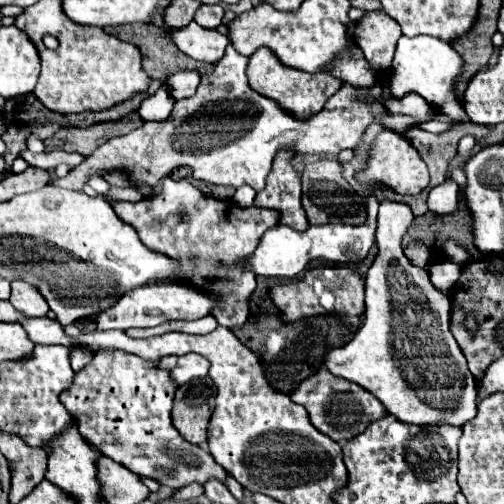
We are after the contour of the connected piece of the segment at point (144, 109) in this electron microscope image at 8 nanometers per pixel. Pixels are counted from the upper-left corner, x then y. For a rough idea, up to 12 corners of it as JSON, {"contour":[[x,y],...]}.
{"contour":[[166,87],[142,101],[138,113],[144,121],[168,119],[172,95]]}

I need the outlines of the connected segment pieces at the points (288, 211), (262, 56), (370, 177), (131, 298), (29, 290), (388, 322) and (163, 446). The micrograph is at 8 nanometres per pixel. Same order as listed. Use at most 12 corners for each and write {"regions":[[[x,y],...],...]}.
{"regions":[[[278,151],[254,207],[276,209],[278,223],[308,229],[294,151]],[[266,47],[248,61],[250,87],[308,119],[342,87],[284,67]],[[382,129],[356,179],[400,195],[428,187],[428,169],[406,137]],[[178,283],[126,291],[96,329],[192,321],[216,301]],[[11,282],[9,301],[28,317],[44,317],[48,303],[38,287]],[[378,211],[364,323],[324,365],[402,423],[464,425],[476,379],[450,299]],[[98,349],[60,393],[80,435],[182,489],[226,471],[172,425],[168,371]]]}

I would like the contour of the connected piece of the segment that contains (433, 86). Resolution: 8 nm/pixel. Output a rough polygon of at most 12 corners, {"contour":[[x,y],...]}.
{"contour":[[402,35],[390,95],[418,93],[452,120],[470,119],[454,93],[462,59],[428,35]]}

